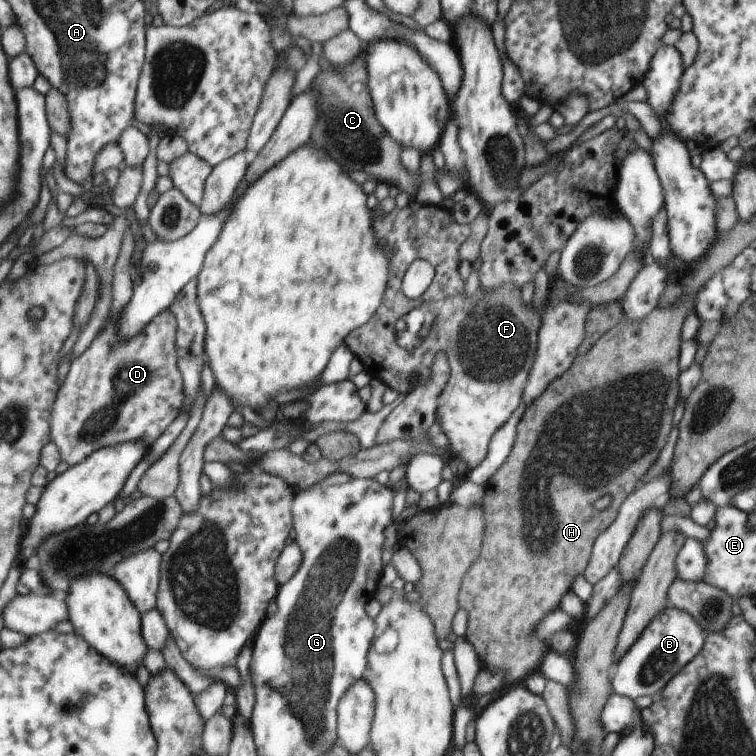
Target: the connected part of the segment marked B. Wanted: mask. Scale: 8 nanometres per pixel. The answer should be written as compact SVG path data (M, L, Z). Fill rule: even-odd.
M667 605L658 612L616 661L612 692L630 698L655 697L703 648L703 629L684 610Z

